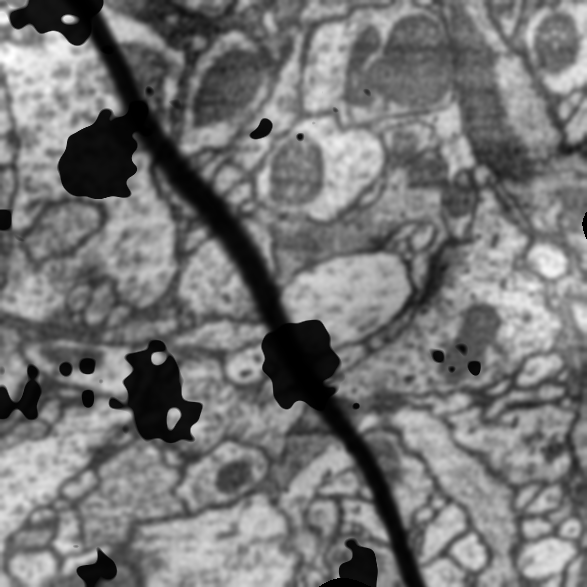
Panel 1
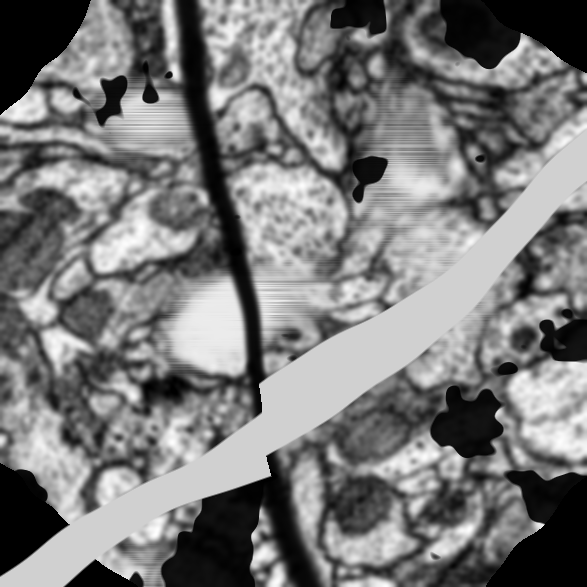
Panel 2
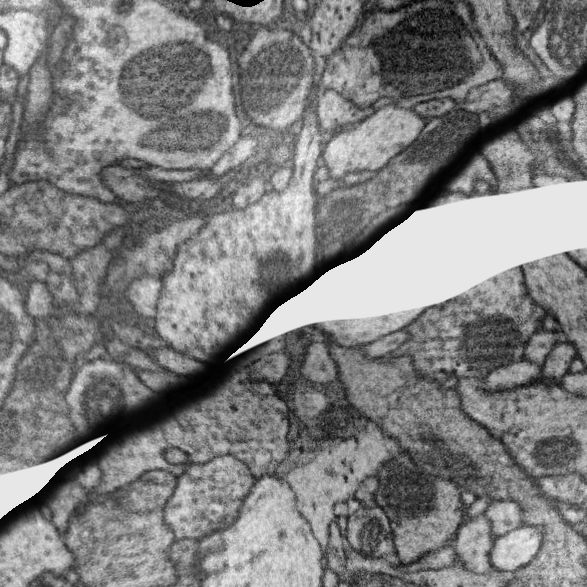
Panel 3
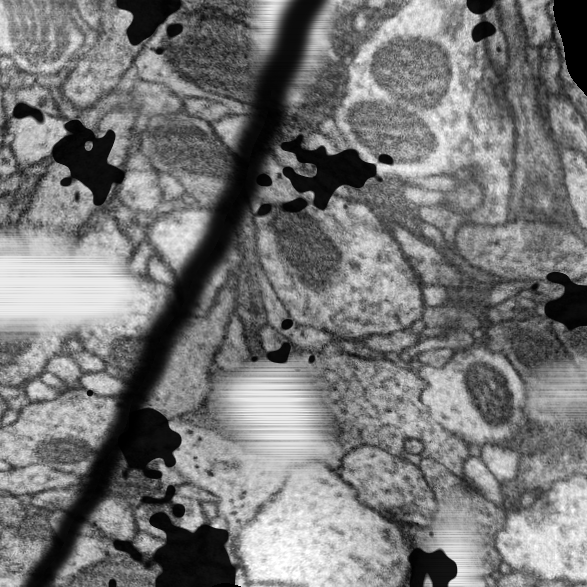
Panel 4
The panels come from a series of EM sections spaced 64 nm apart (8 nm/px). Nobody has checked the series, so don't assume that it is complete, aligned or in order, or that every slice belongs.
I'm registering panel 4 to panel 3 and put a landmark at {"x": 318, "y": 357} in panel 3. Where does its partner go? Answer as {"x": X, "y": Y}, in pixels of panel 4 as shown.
{"x": 237, "y": 341}

